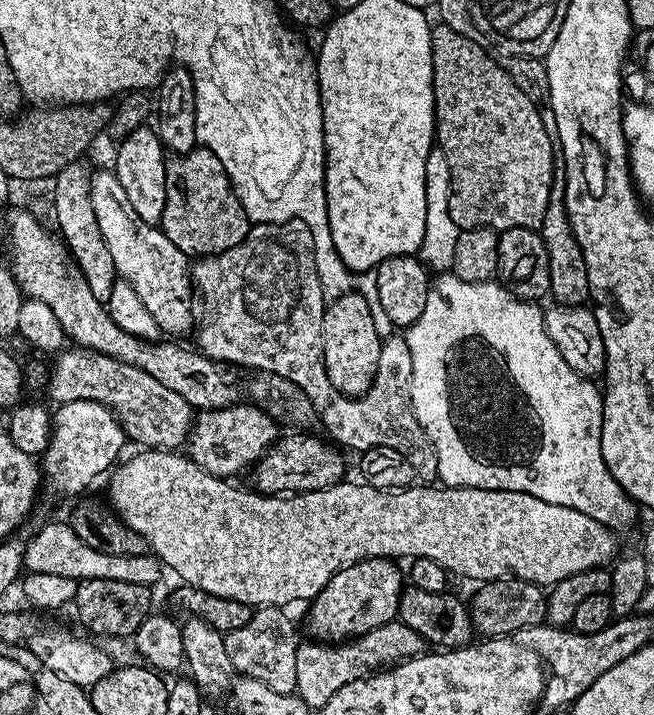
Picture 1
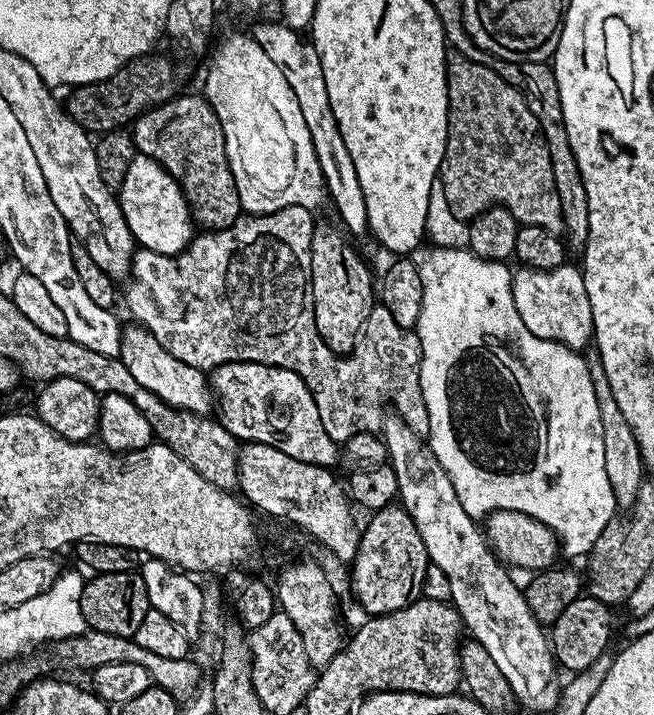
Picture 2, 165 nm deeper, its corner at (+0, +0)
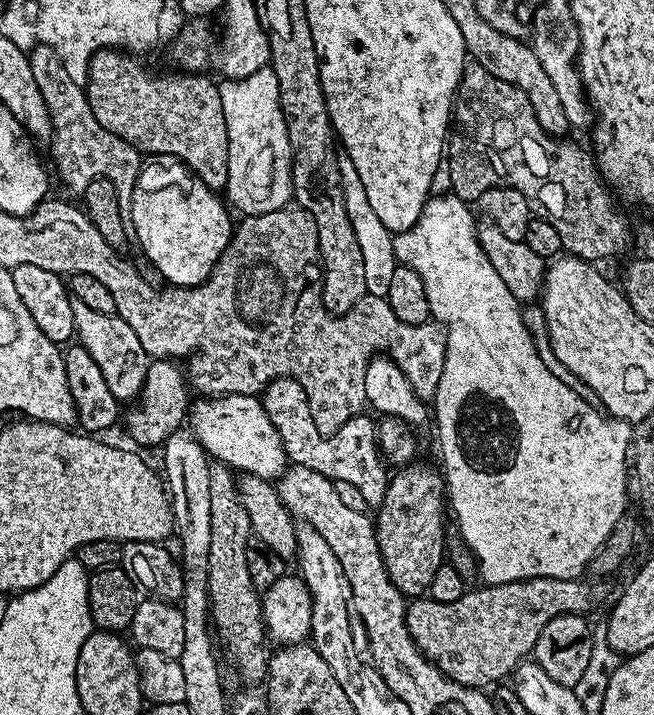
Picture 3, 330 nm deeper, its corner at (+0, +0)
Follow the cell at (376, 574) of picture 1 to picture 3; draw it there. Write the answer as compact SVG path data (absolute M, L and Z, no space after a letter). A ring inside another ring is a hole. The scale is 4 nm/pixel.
M413 462L405 468L397 468L391 473L386 494L382 498L380 507L375 509L374 523L376 525L376 541L382 554L382 562L390 582L399 592L408 598L420 598L425 595L430 586L430 578L438 566L445 563L446 544L444 548L444 512L446 516L446 481L441 469L432 464Z

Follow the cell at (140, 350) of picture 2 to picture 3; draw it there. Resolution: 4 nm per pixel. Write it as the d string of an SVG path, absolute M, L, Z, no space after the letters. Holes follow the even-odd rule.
M232 392L229 396L200 398L190 408L190 429L213 461L227 464L239 473L275 481L286 467L284 443L259 395Z

